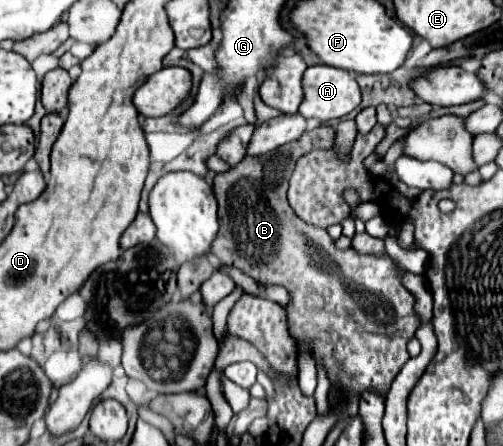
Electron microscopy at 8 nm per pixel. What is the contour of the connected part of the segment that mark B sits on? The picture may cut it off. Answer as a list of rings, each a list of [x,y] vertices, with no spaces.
[[[318,126],[302,134],[302,138],[262,156],[248,156],[234,168],[216,174],[214,194],[218,200],[218,222],[220,230],[212,242],[210,252],[228,266],[240,268],[244,274],[252,276],[262,286],[280,284],[288,290],[290,300],[284,306],[288,332],[294,338],[298,352],[300,344],[310,344],[314,360],[322,362],[330,384],[334,386],[334,396],[330,396],[332,410],[338,412],[340,402],[336,396],[340,392],[362,394],[366,390],[386,394],[394,376],[402,370],[410,358],[406,344],[418,330],[418,318],[414,314],[414,296],[400,284],[400,268],[390,256],[362,256],[348,250],[336,250],[334,240],[324,228],[304,224],[286,200],[288,180],[294,172],[294,164],[300,156],[314,148],[332,148],[336,140],[336,130],[332,126]]]

